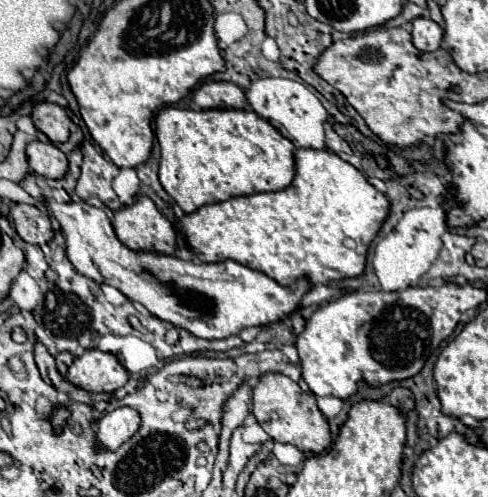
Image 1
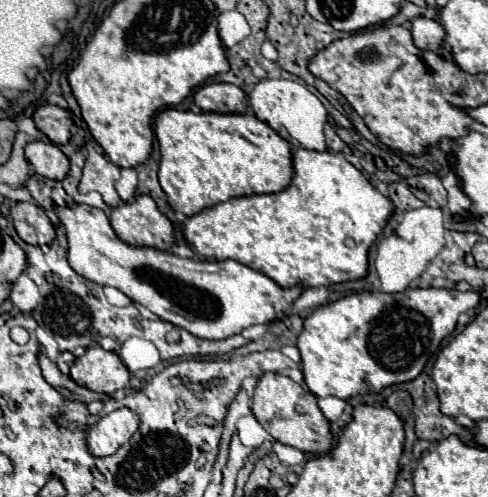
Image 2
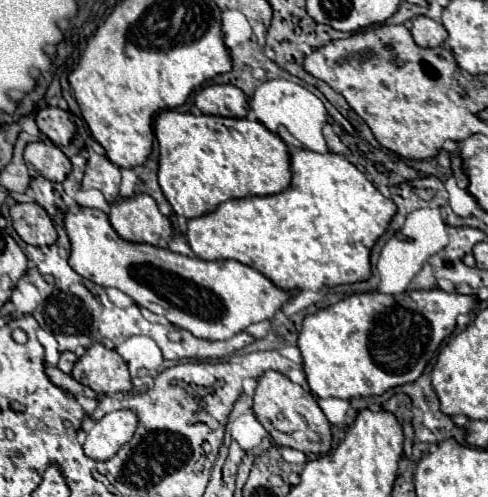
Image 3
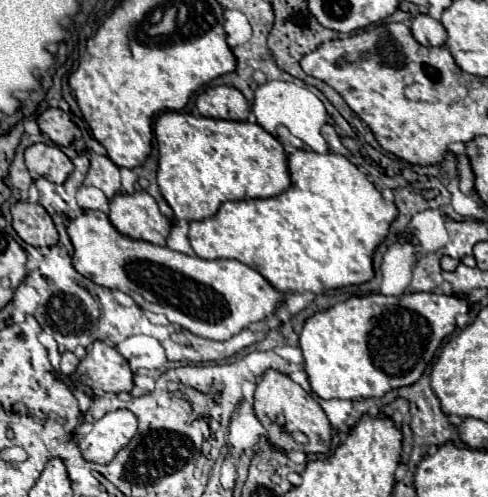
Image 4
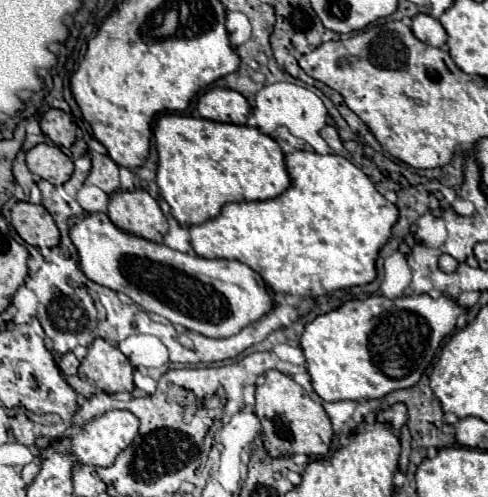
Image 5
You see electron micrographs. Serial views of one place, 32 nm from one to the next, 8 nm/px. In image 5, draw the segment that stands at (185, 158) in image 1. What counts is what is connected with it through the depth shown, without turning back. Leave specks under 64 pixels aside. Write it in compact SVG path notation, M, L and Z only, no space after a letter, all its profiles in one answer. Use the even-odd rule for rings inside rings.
M164 114L154 128L158 148L156 184L180 226L216 218L228 202L256 202L280 196L290 186L284 154L276 140L252 126Z

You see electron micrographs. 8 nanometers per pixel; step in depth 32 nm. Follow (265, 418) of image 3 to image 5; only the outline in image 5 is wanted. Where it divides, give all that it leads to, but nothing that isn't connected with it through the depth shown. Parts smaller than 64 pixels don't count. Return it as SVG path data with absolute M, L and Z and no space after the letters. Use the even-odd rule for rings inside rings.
M270 370L264 376L264 384L256 386L254 412L262 424L264 448L272 458L288 458L294 454L320 456L330 450L334 432L328 414L324 412L322 404L312 400L308 392L290 376Z

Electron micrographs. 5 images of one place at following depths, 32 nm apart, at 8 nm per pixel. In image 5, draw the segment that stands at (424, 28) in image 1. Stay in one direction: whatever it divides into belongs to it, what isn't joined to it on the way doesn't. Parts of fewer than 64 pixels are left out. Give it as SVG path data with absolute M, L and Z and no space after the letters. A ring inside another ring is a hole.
M418 14L412 18L412 32L418 40L422 40L428 46L444 46L446 44L446 32L442 24L432 18L430 14Z

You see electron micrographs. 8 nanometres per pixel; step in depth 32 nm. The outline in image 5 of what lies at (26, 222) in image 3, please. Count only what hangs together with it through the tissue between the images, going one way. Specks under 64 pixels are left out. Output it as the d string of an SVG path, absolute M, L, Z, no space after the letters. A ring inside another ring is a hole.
M16 202L12 208L12 226L24 242L36 248L54 248L60 244L60 232L42 204Z

